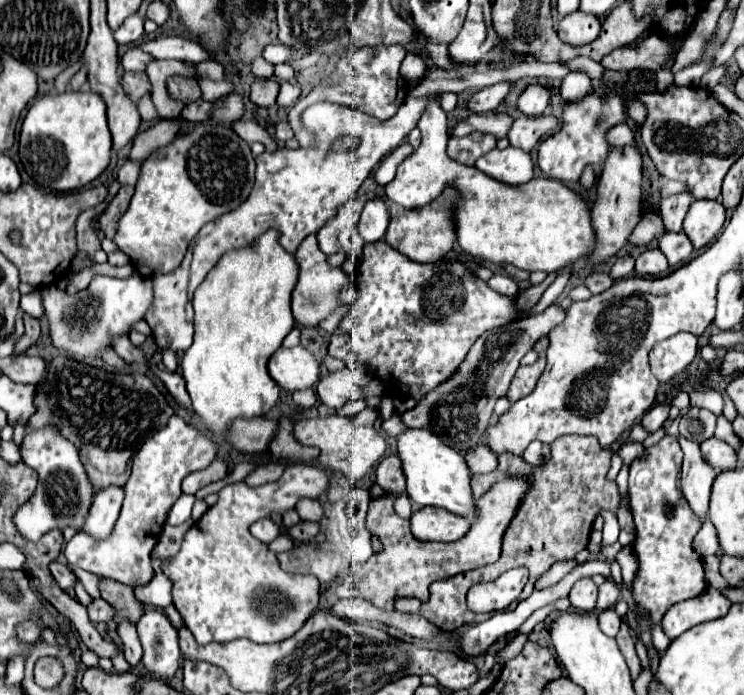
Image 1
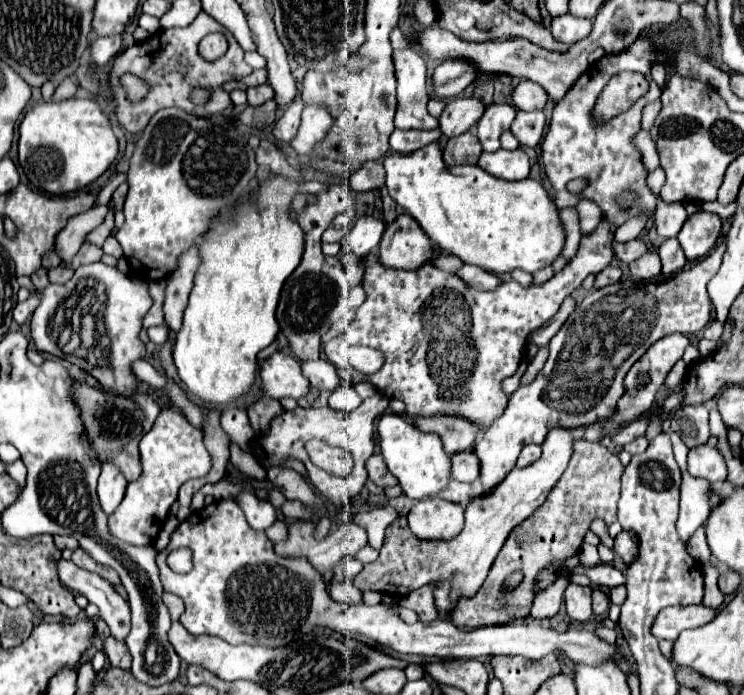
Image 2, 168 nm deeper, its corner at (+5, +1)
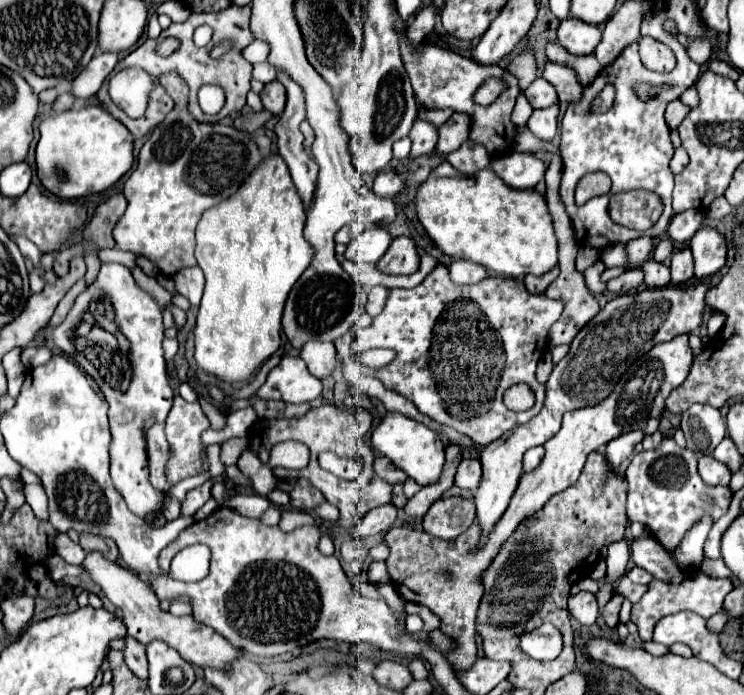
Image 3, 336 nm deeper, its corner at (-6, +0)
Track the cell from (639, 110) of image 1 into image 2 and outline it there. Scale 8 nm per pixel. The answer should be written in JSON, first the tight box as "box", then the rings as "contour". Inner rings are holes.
{"box":[641,102,658,131],"contour":[[[657,102],[646,105],[642,111],[641,129],[649,131],[658,114]]]}

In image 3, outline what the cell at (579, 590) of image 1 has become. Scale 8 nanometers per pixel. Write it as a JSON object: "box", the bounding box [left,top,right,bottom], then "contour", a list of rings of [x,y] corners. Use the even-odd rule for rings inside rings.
{"box":[568,591,598,625],"contour":[[[580,591],[568,599],[568,611],[580,625],[594,625],[598,617],[596,597],[588,591]]]}

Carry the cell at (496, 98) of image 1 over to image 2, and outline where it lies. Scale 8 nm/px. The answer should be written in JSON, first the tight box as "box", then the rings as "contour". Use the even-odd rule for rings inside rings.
{"box":[439,98,485,136],"contour":[[[455,98],[449,100],[441,118],[439,118],[439,128],[445,136],[459,136],[461,132],[469,130],[475,126],[475,122],[483,116],[485,104],[481,98]]]}

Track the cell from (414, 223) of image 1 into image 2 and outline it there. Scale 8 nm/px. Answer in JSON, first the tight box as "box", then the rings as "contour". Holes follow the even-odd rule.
{"box":[379,214,433,270],"contour":[[[399,214],[383,232],[379,260],[387,268],[417,270],[433,258],[433,246],[423,228],[409,214]]]}

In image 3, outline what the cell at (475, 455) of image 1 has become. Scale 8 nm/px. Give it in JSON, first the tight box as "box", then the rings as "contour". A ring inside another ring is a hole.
{"box":[454,459,480,491],"contour":[[[462,459],[462,463],[458,465],[456,477],[454,477],[454,485],[460,489],[470,489],[474,491],[476,485],[480,483],[480,461],[478,459]]]}

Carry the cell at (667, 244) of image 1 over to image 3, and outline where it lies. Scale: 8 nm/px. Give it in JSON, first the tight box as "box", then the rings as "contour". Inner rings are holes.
{"box":[670,249,694,285],"contour":[[[678,249],[672,255],[672,263],[670,263],[670,271],[672,271],[672,285],[682,285],[688,283],[694,277],[694,269],[692,269],[692,251],[686,249]]]}

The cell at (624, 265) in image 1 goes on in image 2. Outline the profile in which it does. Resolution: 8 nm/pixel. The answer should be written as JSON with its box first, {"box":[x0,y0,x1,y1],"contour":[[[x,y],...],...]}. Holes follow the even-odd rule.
{"box":[615,238,647,264],"contour":[[[639,238],[637,240],[629,240],[625,244],[615,244],[615,256],[625,264],[631,264],[633,260],[641,258],[645,252],[647,252],[647,248]]]}

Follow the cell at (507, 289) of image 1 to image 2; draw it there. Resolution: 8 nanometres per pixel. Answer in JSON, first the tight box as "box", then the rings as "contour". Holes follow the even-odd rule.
{"box":[457,266,501,290],"contour":[[[465,266],[465,268],[461,268],[461,272],[457,272],[457,276],[461,276],[469,286],[473,286],[477,290],[495,290],[501,284],[499,276],[483,270],[483,268],[477,268],[477,266]]]}

